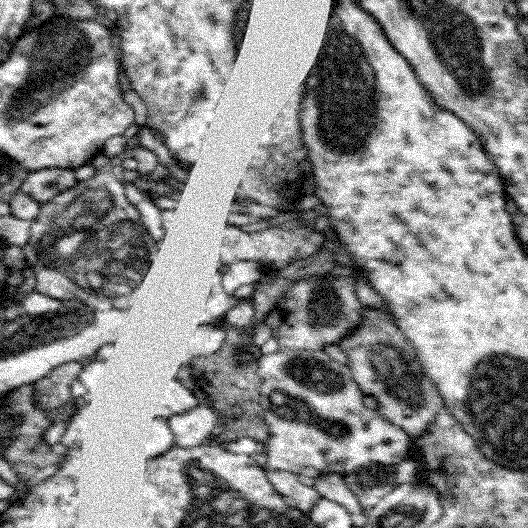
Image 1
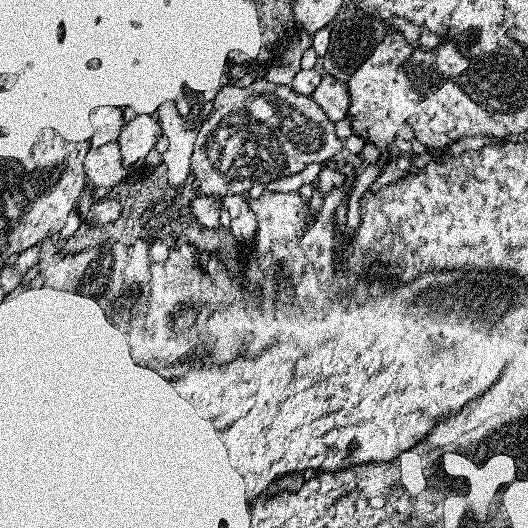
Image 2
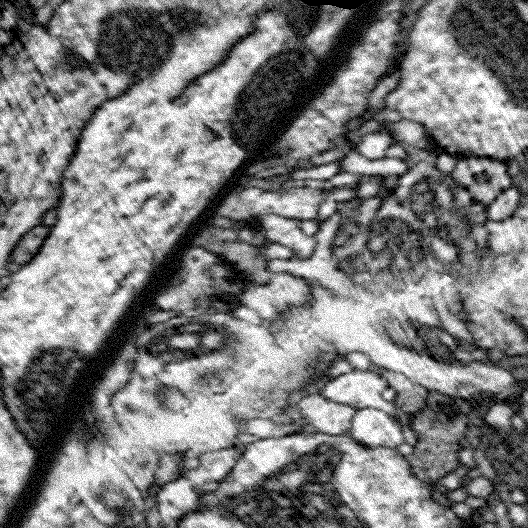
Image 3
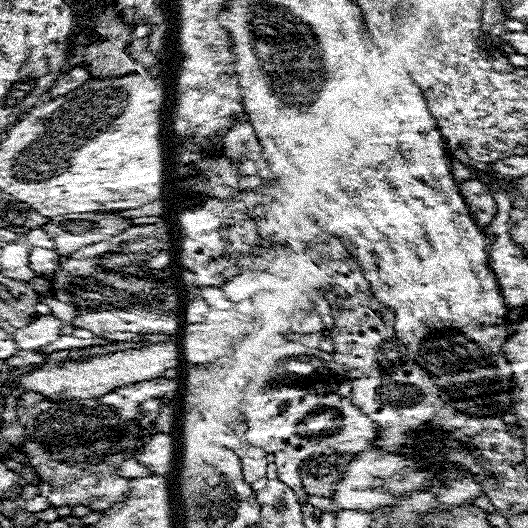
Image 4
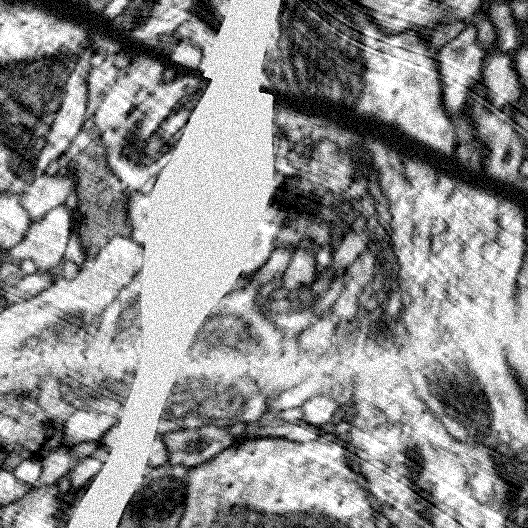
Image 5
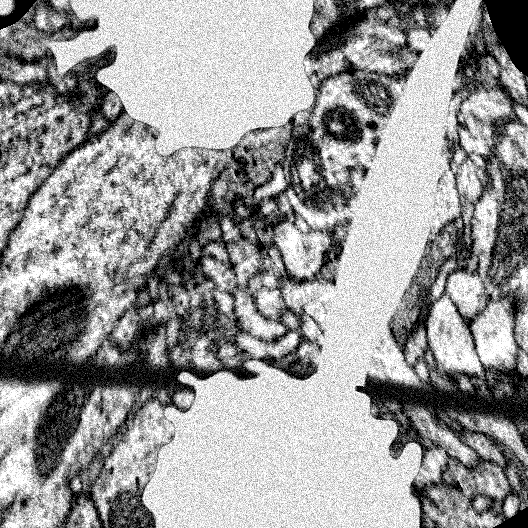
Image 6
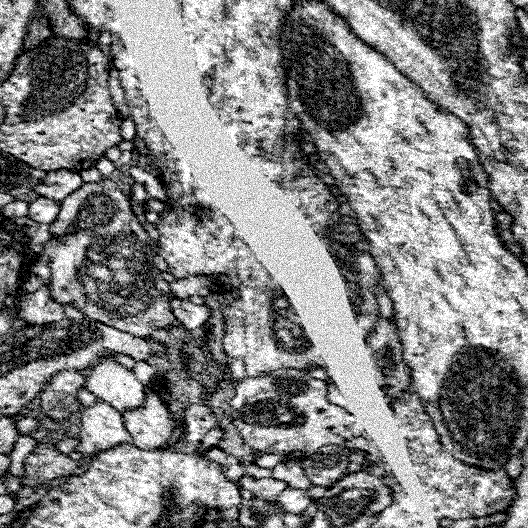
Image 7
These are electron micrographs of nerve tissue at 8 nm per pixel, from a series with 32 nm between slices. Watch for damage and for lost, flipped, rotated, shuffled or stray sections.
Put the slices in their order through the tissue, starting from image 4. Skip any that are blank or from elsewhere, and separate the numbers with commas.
4, 6, 5, 3, 1, 2, 7

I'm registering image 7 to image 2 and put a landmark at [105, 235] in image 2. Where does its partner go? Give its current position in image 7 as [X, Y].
[222, 417]

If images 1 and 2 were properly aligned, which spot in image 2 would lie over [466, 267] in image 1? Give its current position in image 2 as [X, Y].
[275, 422]

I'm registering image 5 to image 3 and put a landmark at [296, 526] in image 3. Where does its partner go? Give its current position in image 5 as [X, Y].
[15, 81]

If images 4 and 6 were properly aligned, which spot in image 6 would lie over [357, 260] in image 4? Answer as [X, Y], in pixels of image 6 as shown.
[218, 170]

